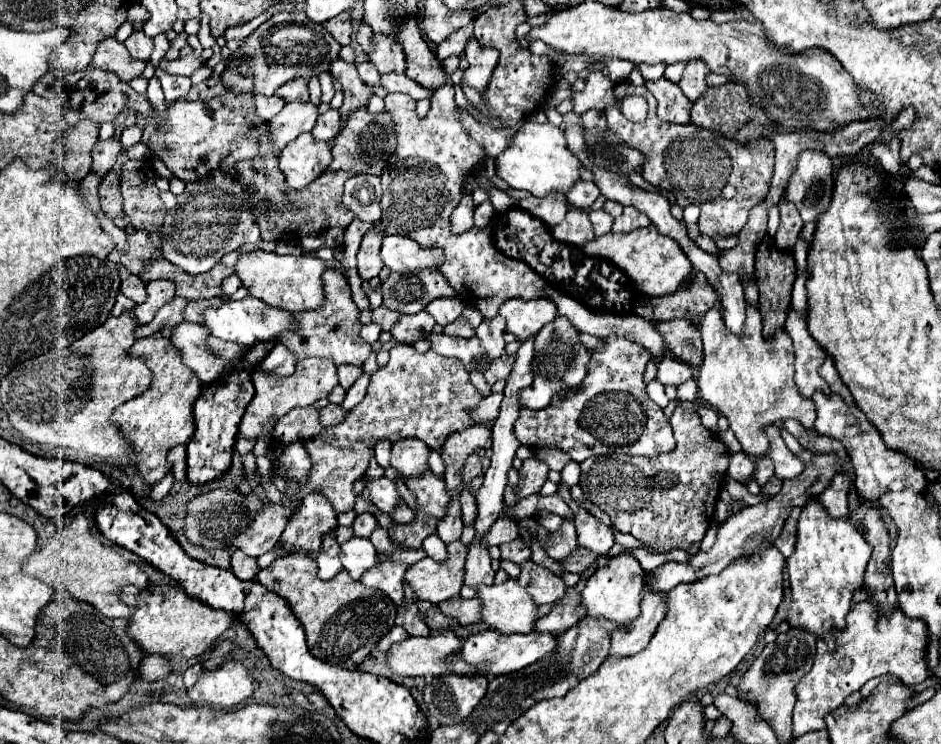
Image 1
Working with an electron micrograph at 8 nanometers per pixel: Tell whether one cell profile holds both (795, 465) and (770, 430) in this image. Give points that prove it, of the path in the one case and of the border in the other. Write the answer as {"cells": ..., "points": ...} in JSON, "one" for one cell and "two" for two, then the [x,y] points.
{"cells":"one","points":[[782,449]]}

